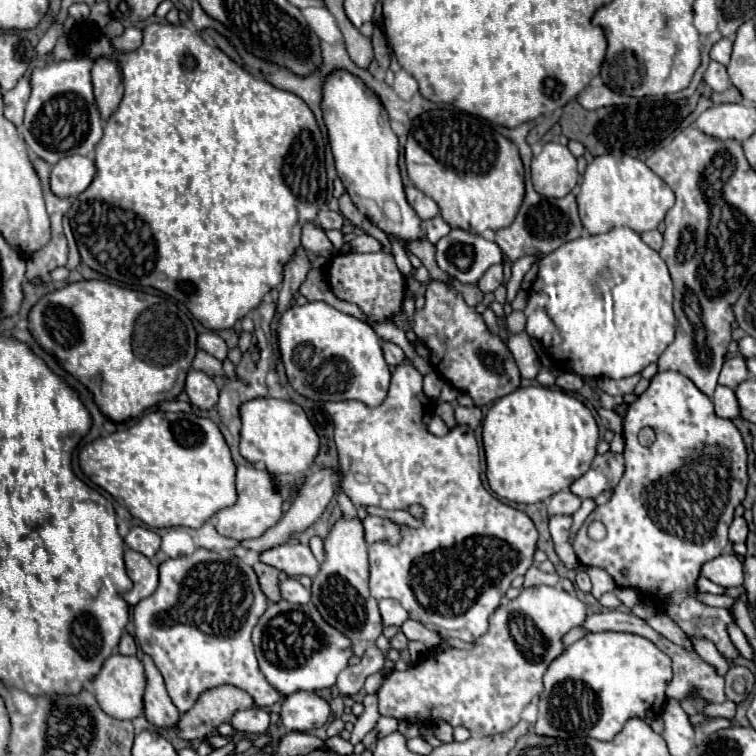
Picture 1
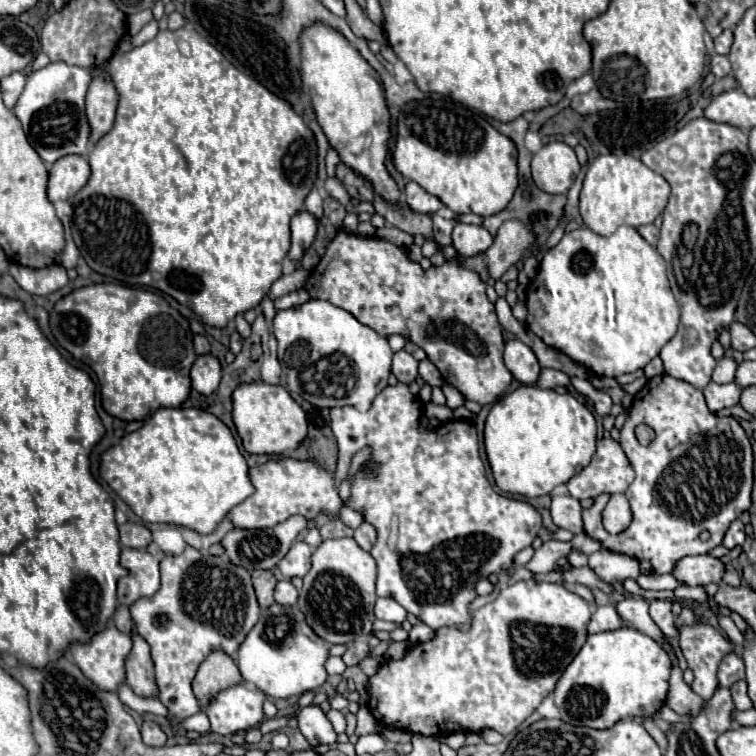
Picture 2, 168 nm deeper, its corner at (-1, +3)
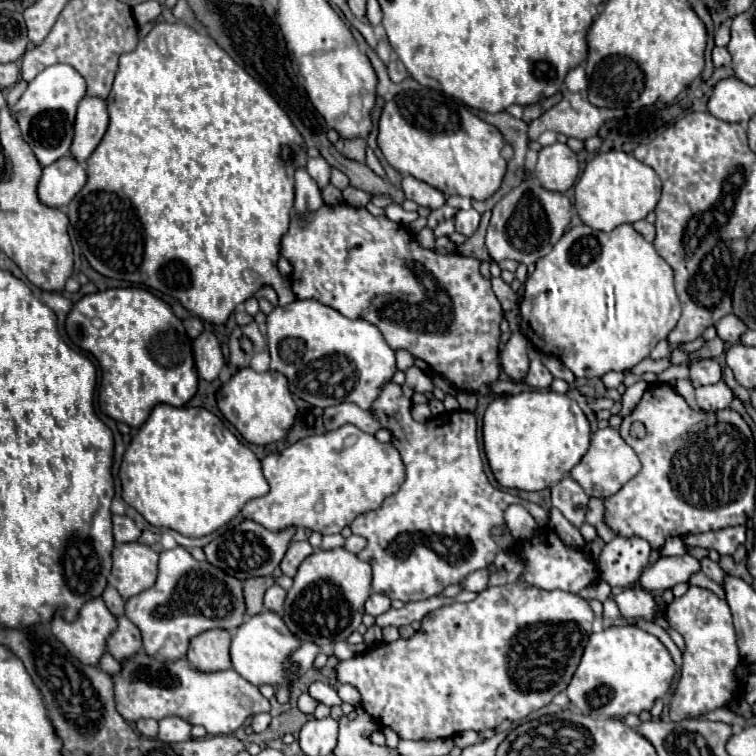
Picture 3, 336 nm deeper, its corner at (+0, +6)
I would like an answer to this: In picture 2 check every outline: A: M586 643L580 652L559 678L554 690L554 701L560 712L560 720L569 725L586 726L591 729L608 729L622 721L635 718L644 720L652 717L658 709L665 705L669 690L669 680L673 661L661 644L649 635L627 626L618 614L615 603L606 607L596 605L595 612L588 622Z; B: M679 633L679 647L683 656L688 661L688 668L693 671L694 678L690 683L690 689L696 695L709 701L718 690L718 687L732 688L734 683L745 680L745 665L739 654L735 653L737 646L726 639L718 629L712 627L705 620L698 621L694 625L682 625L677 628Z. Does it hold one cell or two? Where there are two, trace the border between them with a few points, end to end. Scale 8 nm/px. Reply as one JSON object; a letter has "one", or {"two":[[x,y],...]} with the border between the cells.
{"A":{"two":[[626,626],[607,630],[589,634]]},"B":{"two":[[734,652],[726,654],[718,665],[716,675],[719,686]]}}

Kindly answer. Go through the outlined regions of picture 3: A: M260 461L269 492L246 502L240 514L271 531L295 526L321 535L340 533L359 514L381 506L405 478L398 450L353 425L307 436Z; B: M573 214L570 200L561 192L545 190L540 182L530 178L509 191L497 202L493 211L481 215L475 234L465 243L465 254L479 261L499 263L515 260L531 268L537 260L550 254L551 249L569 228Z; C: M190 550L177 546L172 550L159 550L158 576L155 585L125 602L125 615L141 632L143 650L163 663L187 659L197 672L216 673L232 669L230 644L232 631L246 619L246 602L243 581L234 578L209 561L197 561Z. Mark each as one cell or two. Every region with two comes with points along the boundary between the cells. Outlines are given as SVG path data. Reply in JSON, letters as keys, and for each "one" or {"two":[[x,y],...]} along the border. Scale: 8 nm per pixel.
{"A":"one","B":{"two":[[491,212],[485,231],[484,246],[492,259]]},"C":{"two":[[230,632],[227,629],[213,628],[197,634],[189,642],[185,654],[186,658]]}}

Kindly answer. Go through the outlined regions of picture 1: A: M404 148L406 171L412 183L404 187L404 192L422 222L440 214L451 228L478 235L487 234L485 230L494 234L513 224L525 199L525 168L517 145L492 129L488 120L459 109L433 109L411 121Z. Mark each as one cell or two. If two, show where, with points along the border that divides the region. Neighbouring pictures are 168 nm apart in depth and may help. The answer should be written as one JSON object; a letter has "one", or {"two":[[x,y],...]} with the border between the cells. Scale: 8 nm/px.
{"A":{"two":[[412,185],[428,195],[436,203],[440,213]]}}

